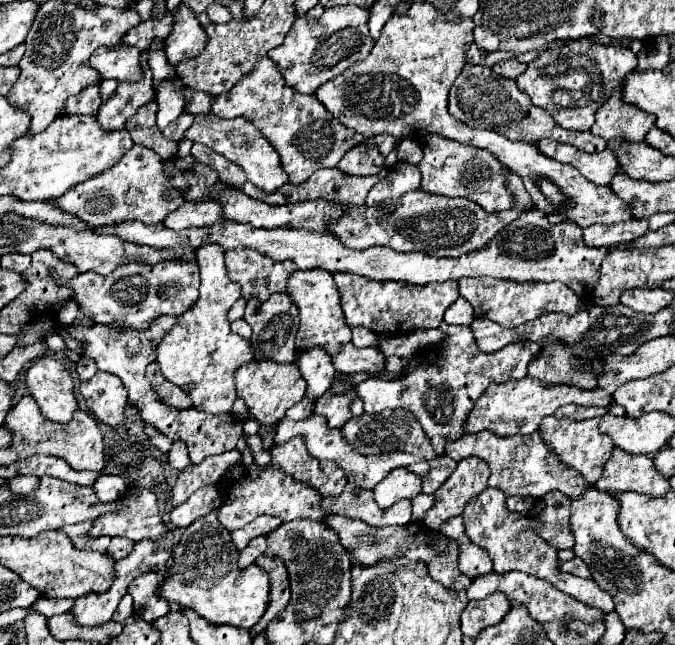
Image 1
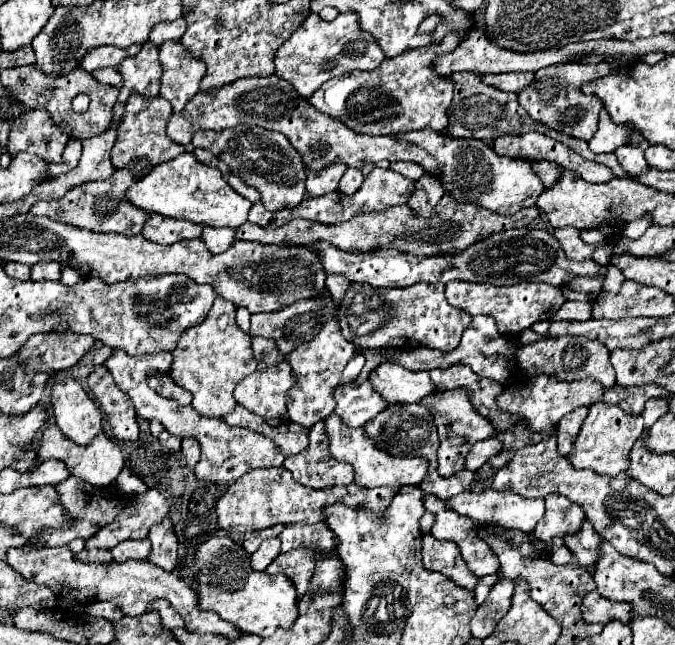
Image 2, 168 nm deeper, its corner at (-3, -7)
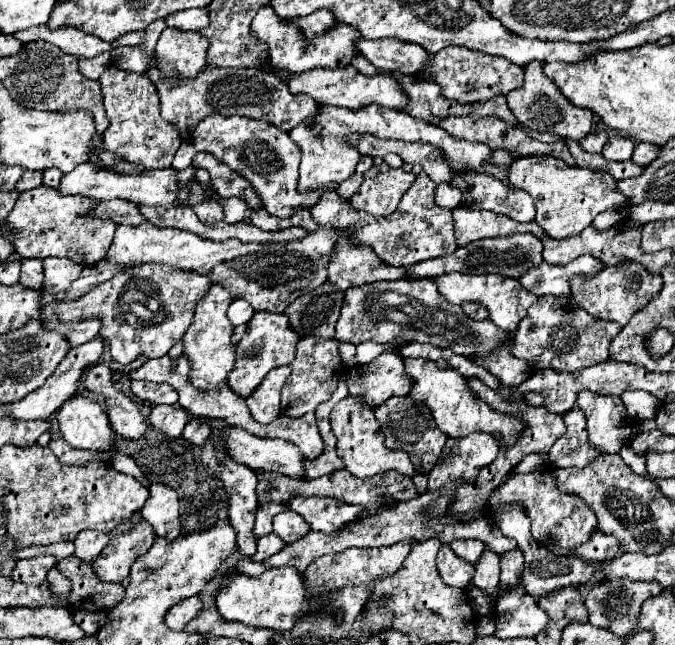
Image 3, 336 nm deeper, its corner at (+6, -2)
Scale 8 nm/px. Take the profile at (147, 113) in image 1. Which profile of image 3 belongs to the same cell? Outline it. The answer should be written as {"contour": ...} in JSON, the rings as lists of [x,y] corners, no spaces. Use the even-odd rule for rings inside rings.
{"contour":[[[108,67],[98,81],[104,95],[106,117],[110,121],[108,129],[102,133],[102,149],[142,169],[170,167],[182,139],[180,133],[160,117],[158,91],[148,75],[124,73],[122,69]]]}

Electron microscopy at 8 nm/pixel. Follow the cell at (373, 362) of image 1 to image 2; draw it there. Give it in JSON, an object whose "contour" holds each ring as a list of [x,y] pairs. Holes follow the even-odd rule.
{"contour":[[[393,362],[381,364],[375,372],[371,372],[369,380],[373,382],[373,388],[391,404],[415,404],[437,392],[437,386],[431,382],[427,370],[405,370]]]}

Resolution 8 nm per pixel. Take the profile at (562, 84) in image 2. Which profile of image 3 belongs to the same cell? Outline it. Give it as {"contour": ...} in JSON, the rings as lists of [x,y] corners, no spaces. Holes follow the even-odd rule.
{"contour":[[[542,61],[528,63],[524,67],[524,85],[510,91],[506,97],[508,97],[508,107],[516,115],[516,119],[520,123],[528,125],[534,131],[554,133],[554,135],[558,135],[562,139],[580,141],[592,129],[592,111],[576,107],[574,103],[564,99],[564,95],[554,85],[554,81],[550,81],[550,77],[544,75],[544,63]]]}

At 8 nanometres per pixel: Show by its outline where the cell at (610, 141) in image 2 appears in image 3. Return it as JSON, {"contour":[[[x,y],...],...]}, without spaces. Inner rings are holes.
{"contour":[[[596,131],[596,133],[588,133],[588,135],[580,141],[580,145],[582,145],[582,149],[588,151],[588,153],[600,153],[606,141],[608,141],[608,133],[606,133],[606,131]]]}

